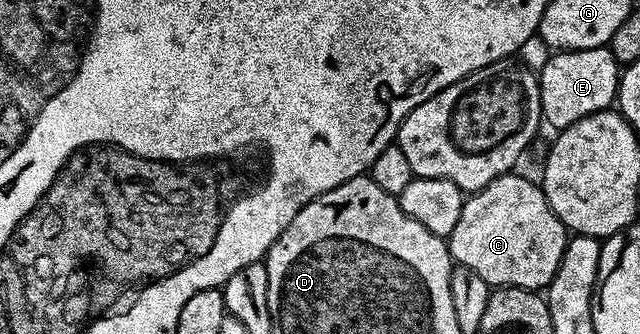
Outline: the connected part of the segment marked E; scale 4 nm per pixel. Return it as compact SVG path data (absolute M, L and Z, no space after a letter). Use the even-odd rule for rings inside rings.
M611 47L587 48L577 52L557 51L549 55L546 66L539 69L540 114L545 125L552 130L568 128L578 118L613 107L620 87L622 68L617 64Z

